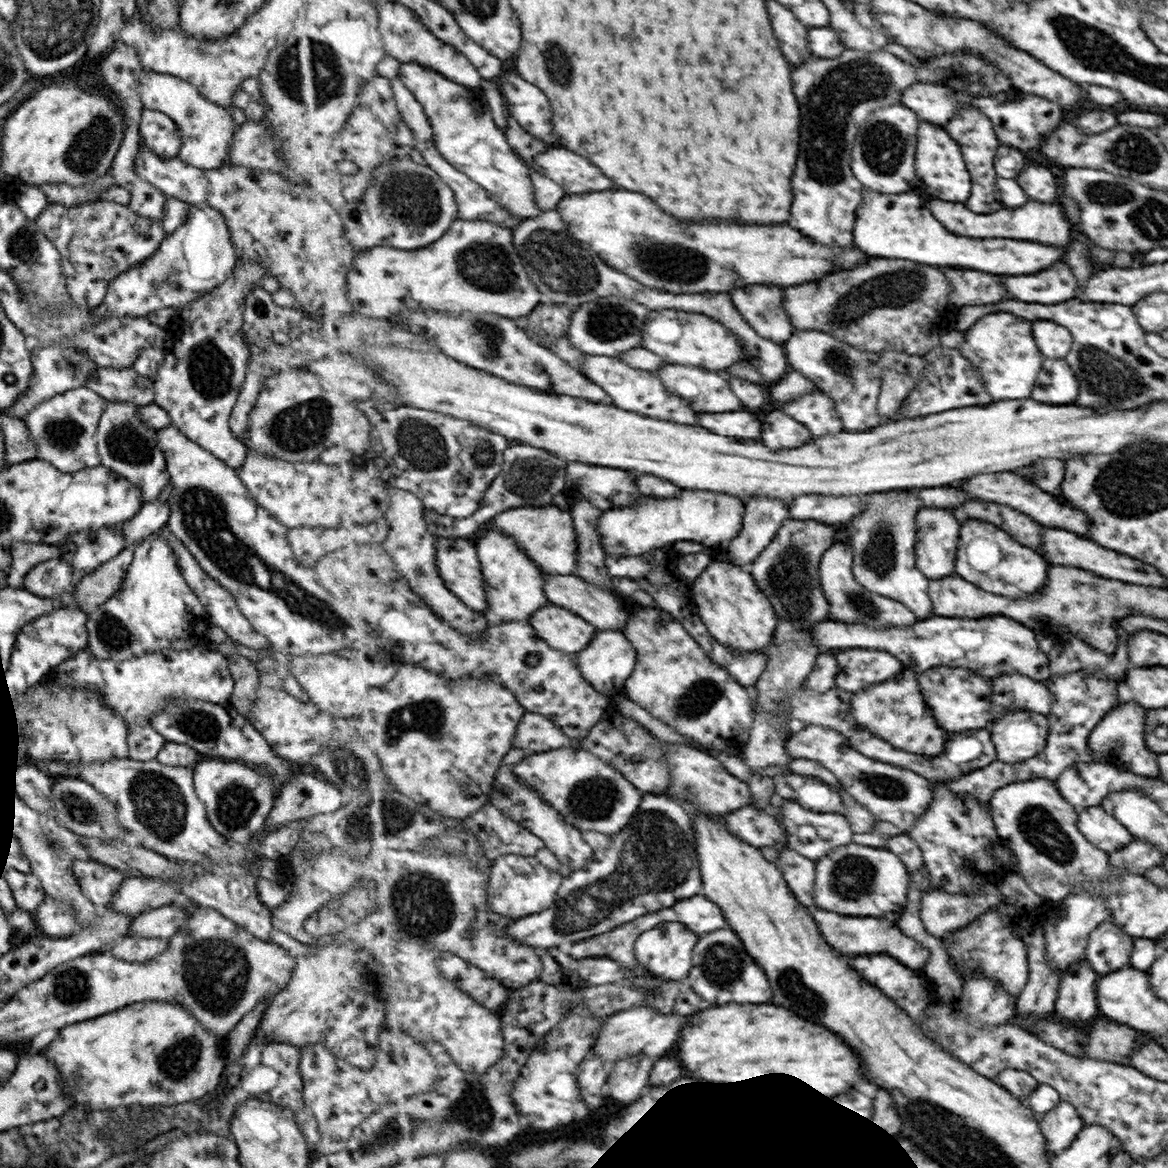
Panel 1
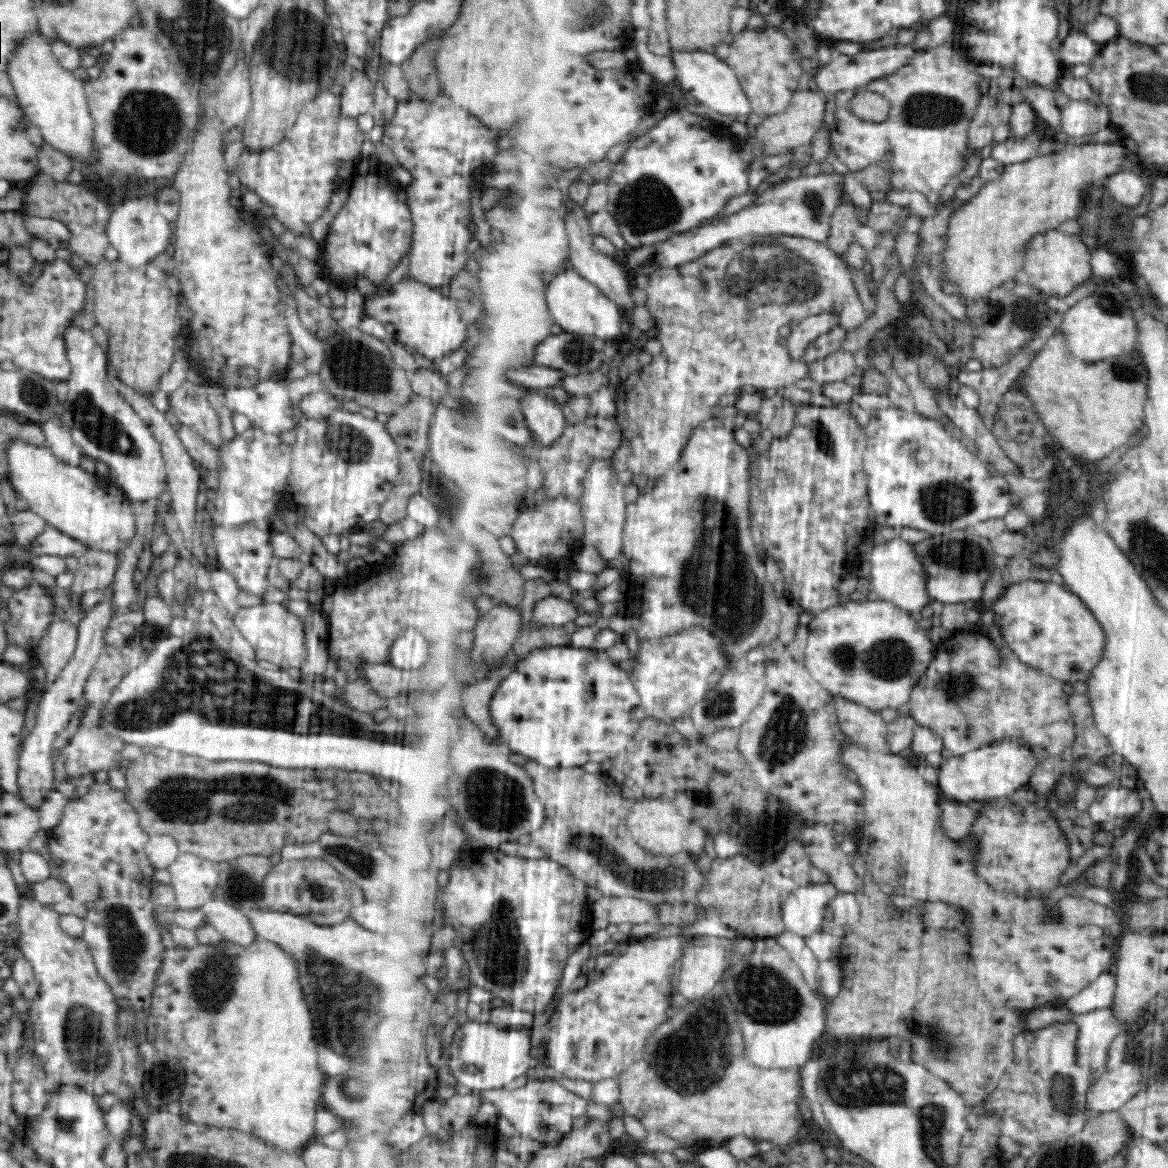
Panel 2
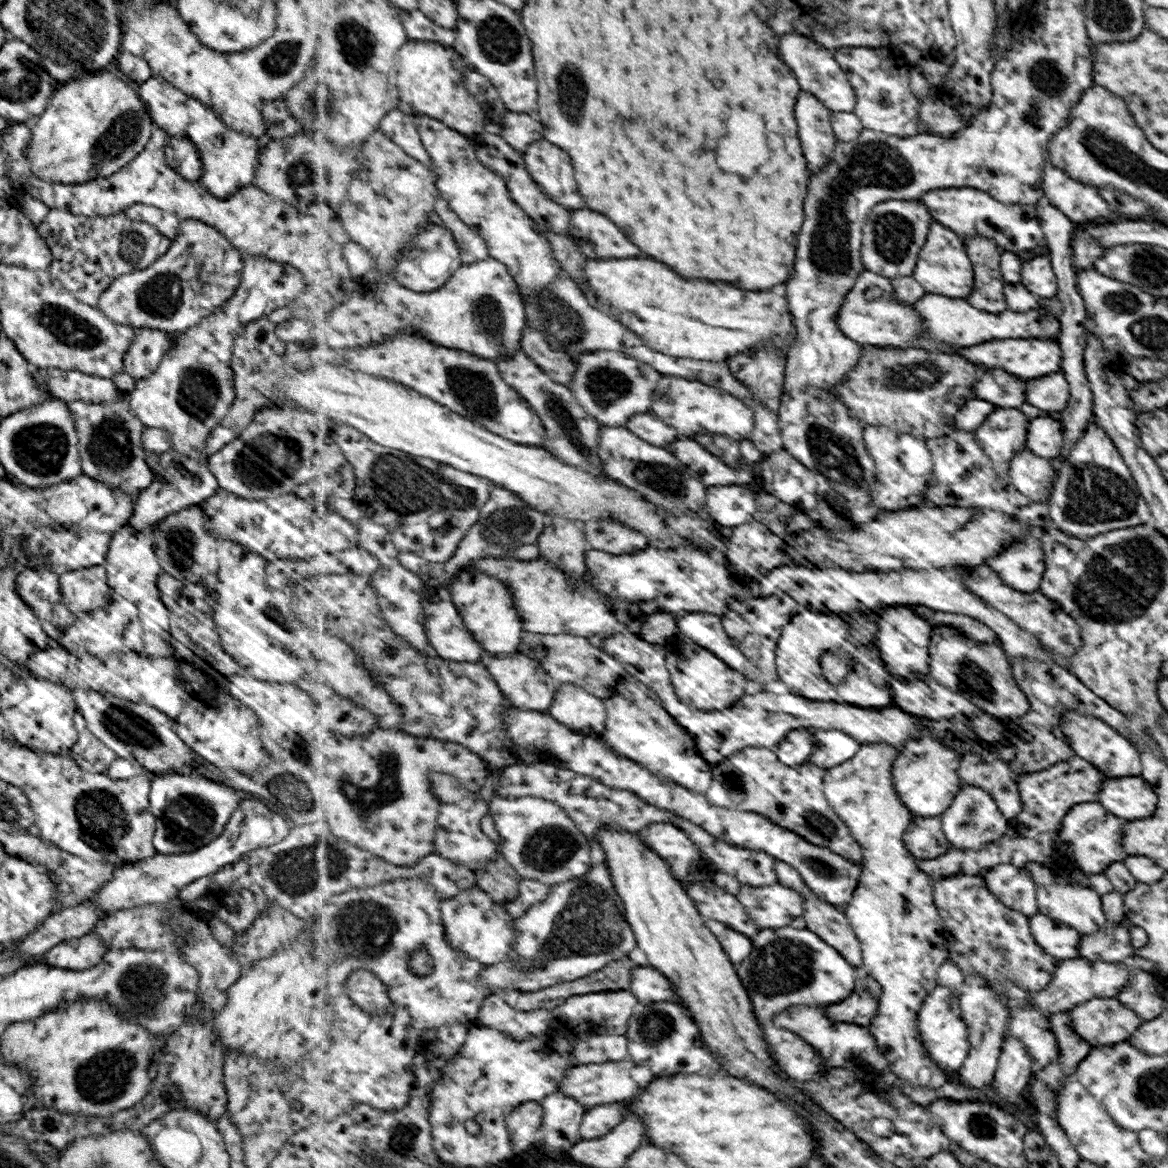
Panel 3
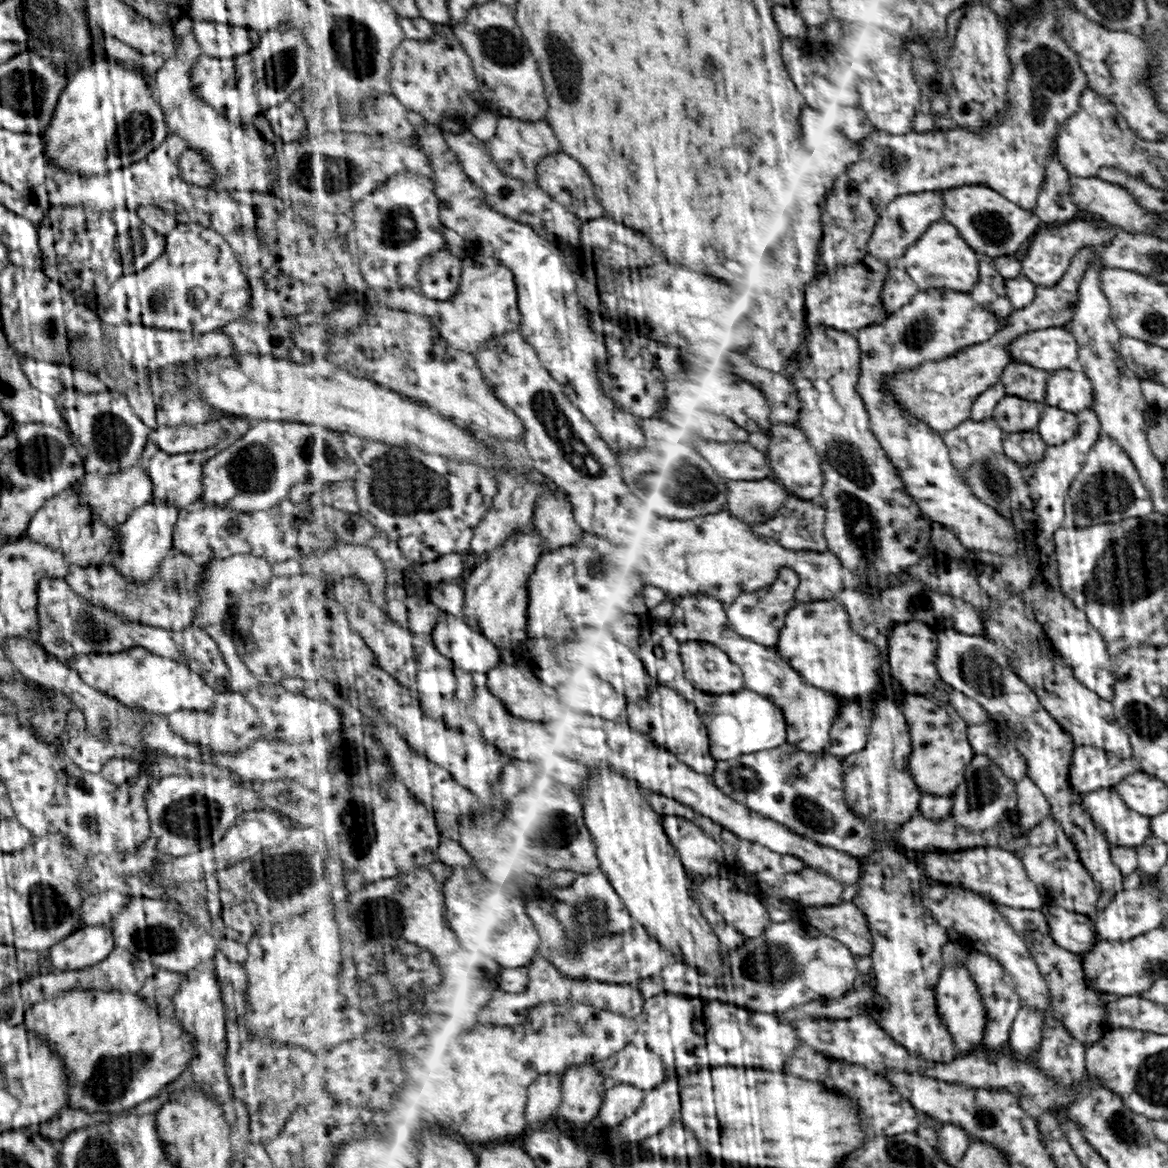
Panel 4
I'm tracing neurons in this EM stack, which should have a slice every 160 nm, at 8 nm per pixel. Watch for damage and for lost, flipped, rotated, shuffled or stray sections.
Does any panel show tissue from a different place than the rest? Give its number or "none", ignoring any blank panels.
2

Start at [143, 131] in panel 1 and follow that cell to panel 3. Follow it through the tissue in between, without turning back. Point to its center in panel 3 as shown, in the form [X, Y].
[180, 154]

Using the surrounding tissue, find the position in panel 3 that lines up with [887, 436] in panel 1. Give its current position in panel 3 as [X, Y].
[865, 523]

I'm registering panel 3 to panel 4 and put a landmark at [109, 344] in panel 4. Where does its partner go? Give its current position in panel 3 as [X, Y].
[112, 337]

